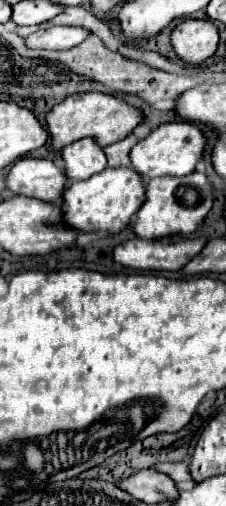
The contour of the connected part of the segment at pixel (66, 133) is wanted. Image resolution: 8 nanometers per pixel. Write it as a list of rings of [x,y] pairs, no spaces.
[[[77,93],[77,95],[69,95],[65,101],[61,101],[59,105],[55,105],[45,121],[47,121],[47,131],[51,137],[51,151],[57,153],[61,151],[65,145],[91,137],[97,141],[97,145],[107,147],[111,143],[117,143],[121,139],[125,139],[139,123],[141,123],[143,115],[139,109],[129,107],[125,101],[113,97],[113,95],[105,95],[105,93]]]

